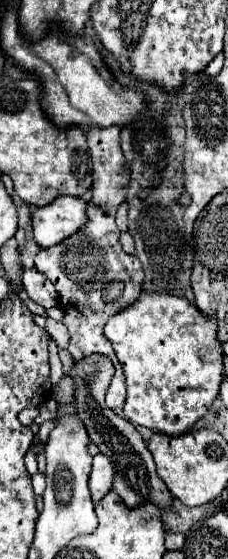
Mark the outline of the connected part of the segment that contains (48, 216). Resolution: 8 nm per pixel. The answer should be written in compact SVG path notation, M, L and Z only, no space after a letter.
M58 197L54 203L32 211L34 241L46 249L86 225L86 203L80 197Z

